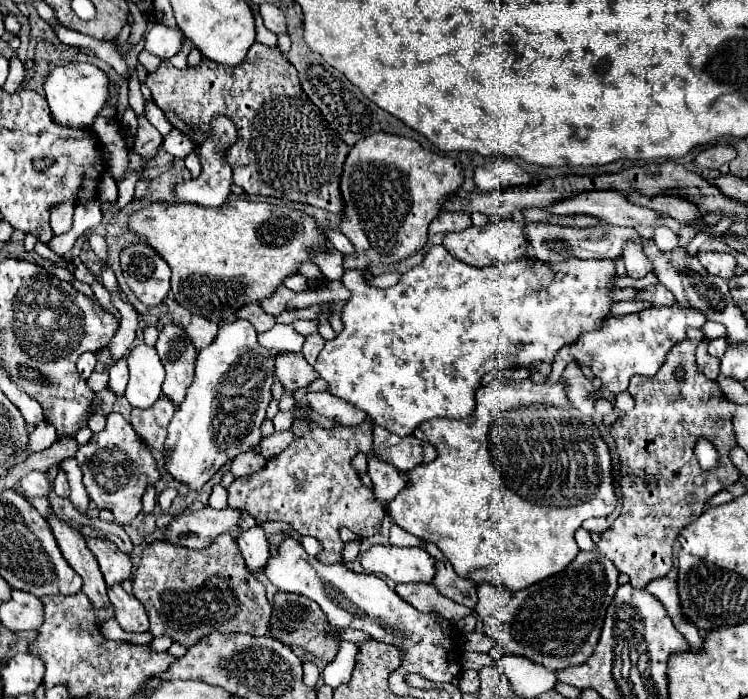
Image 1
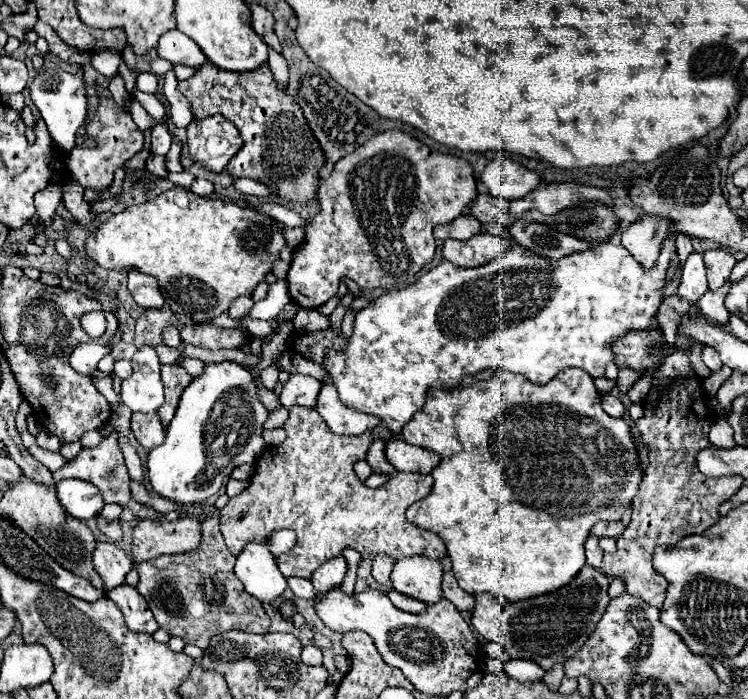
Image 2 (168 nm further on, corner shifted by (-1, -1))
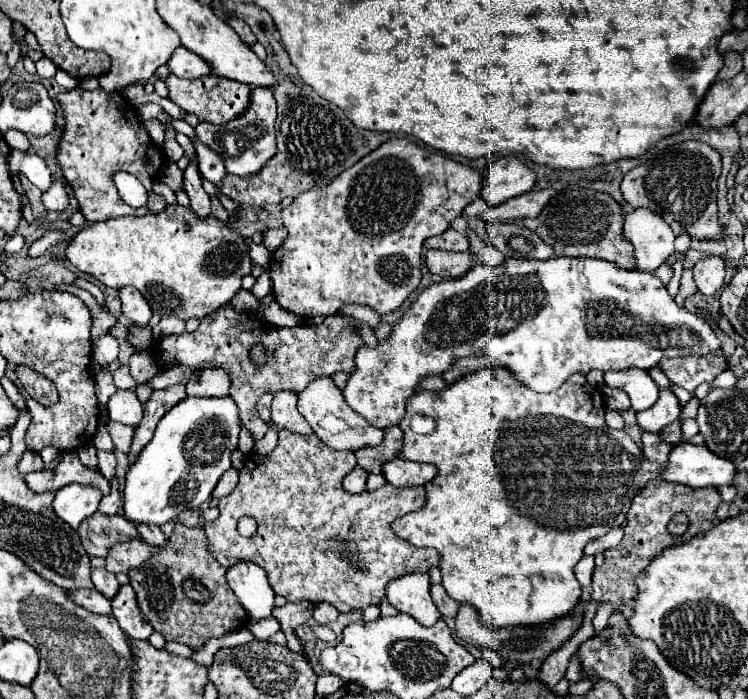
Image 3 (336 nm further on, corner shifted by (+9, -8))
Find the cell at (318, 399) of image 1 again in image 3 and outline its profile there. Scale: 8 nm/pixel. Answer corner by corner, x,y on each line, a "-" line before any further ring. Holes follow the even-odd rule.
326,376
322,378
314,378
314,382
310,382
310,386
306,386
306,390
302,390
298,394
298,412
306,418
306,422
310,424
310,428
314,430
314,434
332,450
360,450
366,446
378,446
382,442
382,430
374,428
368,420
364,420
360,414
356,414
346,402
344,396
340,392
340,388

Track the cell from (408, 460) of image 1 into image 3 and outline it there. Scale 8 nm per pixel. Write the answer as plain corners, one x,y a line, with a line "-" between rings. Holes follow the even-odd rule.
394,458
382,466
382,474
386,480
398,488
410,488
410,486
424,486
436,476
434,464
416,464
404,458

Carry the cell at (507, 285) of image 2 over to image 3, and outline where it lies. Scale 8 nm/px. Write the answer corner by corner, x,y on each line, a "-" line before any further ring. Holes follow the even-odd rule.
506,258
504,264
496,266
496,268
488,268
484,264
478,264
476,268
470,268
464,276
454,278
454,280
442,280
436,282
432,286
428,286
418,300
412,304
412,308
398,320
392,324
394,334
390,336
390,340
382,342
378,348
368,348
362,346
356,354
356,372
350,376
348,386
344,390
344,398
346,404
350,408
354,408
362,418
366,418
372,426
376,428
388,428
388,426
396,426
402,416
404,416
404,406
408,396
414,394
414,390
418,388
418,382
428,376
428,374
442,374
444,370
448,370
454,362
454,358
460,356
486,356
490,360
496,360
500,364
504,364
522,384
526,384
528,388
536,390
536,392
552,392
558,390
574,372
582,372
588,374
592,368
598,368
602,372
606,370
626,370
626,368
654,368
660,358
664,356
686,356
686,354
708,354
720,348
720,340
716,336
716,332
710,328
710,324
688,312
684,306
678,306
674,302
674,298
668,294
666,286
650,272
642,272
642,270
620,270
616,268
612,262
606,260
598,260
598,258
548,258
548,260
518,260
518,258

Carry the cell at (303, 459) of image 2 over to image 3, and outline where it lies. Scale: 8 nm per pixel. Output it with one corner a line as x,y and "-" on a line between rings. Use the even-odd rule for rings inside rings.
280,430
278,434
280,440
272,454
262,456
252,452
246,456
236,488
218,500
220,516
214,522
206,522
202,526
208,538
210,554
218,564
230,568
238,560
250,560
266,570
274,594
284,596
290,602
328,602
342,614
362,610
370,604
380,606
386,598
388,582
412,572
428,572
432,566
440,564
440,554
436,550
416,548
398,538
390,528
394,518
424,506
424,486
396,488
392,484
384,484
374,492
350,494
342,488
342,476
357,465
354,452
330,450
316,438
316,434
300,436
288,430
-
242,516
250,516
258,522
258,532
252,538
244,538
236,532
236,522

